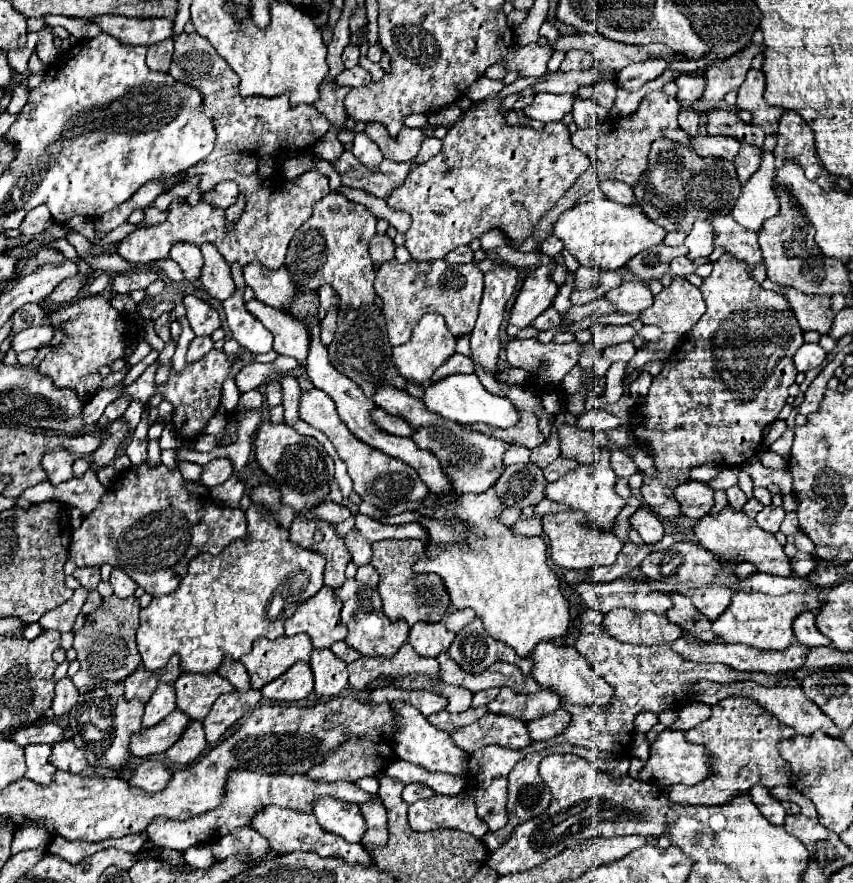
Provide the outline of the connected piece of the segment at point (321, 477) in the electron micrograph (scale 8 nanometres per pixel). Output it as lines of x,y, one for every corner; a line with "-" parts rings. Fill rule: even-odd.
262,422
256,430
256,460
262,470
278,484
282,494
282,504
294,510
294,516
306,516
316,506
320,506
330,494
330,482
334,480
334,460
328,456
324,446
312,438
298,434
288,424

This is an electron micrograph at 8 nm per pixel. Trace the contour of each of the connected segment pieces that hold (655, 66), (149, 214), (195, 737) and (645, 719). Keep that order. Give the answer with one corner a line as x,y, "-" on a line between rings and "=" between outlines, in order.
652,58
638,64
630,64
620,72
620,78
616,78
616,82
620,82
624,90
638,90
644,82
660,76
668,68
668,64
670,62
664,58
=
146,208
146,210
144,210
142,226
148,226
148,224
160,224
160,222
164,222
164,216
166,216
166,212
162,212
162,210
=
192,720
192,724
188,724
182,740
178,740
170,750
166,750
166,758
170,760
170,764
188,766
202,756
204,748
206,748
204,726
202,726
202,722
=
652,712
638,714
636,720
634,720
634,732
636,732
636,734
646,734
656,722
658,722
658,718
656,718

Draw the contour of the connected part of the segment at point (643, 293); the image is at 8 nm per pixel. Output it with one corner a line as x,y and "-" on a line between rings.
626,280
620,286
608,290
604,298
614,304
616,314
640,314
644,308
652,306
654,300
648,284
642,280

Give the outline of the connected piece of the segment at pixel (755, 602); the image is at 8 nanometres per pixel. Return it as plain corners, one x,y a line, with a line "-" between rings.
736,592
732,596
730,606
726,612
712,622
712,632
724,644
746,644
750,648
770,652
770,650
784,650
792,644
794,620
806,612
816,612
820,608
820,600
816,596
802,596
802,594
784,594
784,596
748,596
746,592

